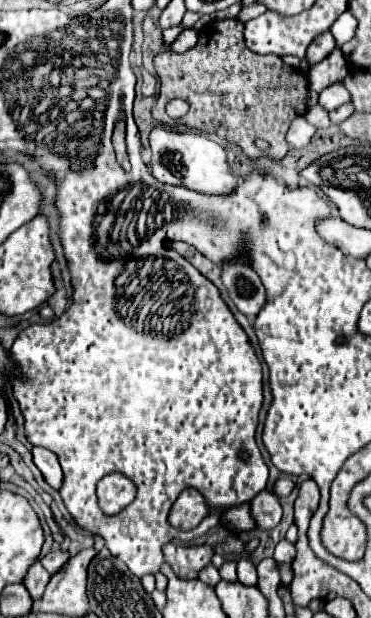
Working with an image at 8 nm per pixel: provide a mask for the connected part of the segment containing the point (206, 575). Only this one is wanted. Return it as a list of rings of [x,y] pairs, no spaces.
[[[210,564],[206,570],[202,570],[202,572],[200,572],[200,580],[202,580],[204,584],[208,584],[210,588],[214,588],[214,586],[218,584],[218,580],[222,580],[222,578],[220,578],[218,570]]]

